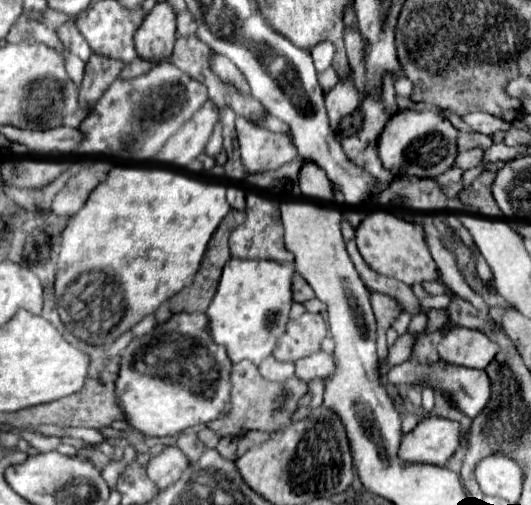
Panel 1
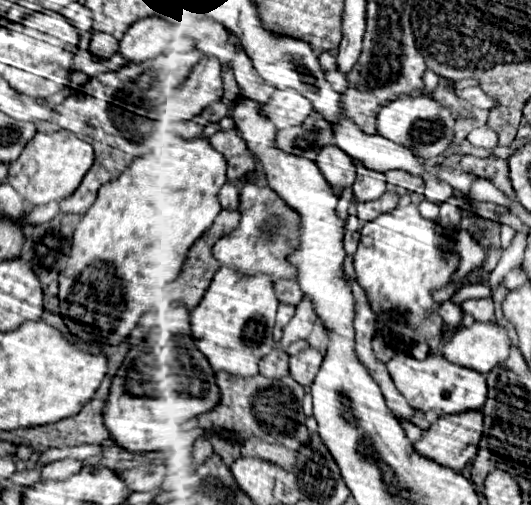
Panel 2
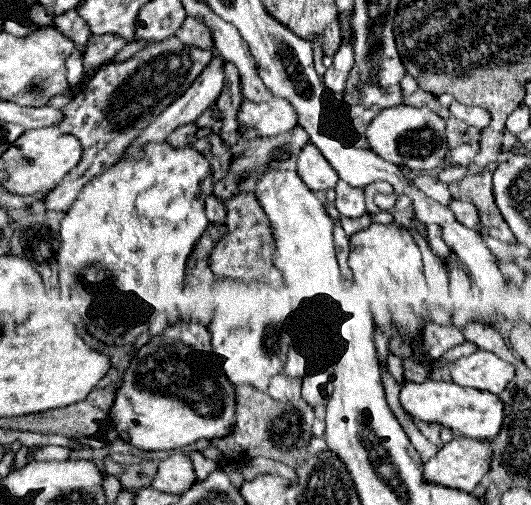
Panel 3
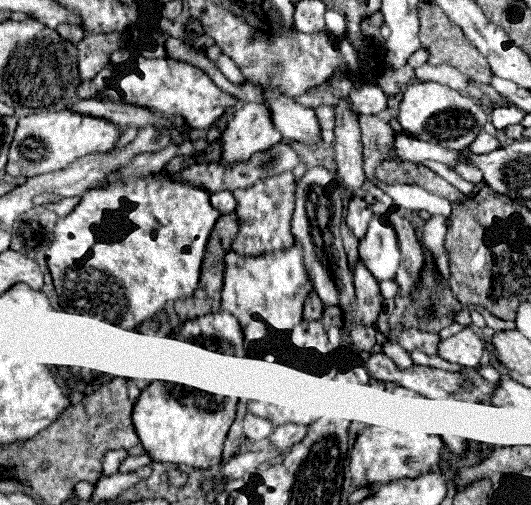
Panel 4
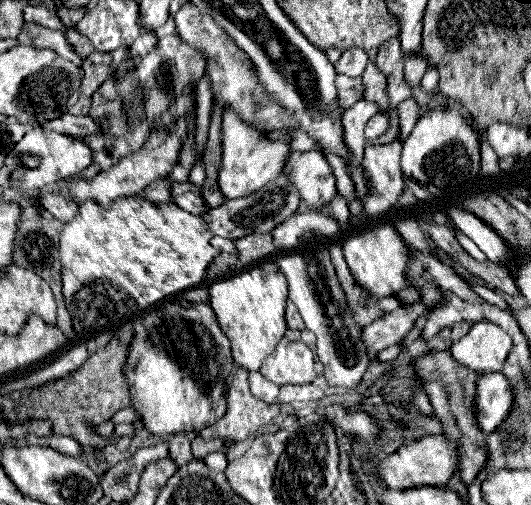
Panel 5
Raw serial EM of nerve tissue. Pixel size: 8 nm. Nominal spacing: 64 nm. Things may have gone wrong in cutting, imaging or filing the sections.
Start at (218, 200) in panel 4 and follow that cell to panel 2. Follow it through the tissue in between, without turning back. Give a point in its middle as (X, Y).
(229, 194)

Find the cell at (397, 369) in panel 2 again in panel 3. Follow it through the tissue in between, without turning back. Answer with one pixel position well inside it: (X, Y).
(474, 414)

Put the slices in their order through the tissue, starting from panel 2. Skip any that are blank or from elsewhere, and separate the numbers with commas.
2, 3, 1, 5, 4

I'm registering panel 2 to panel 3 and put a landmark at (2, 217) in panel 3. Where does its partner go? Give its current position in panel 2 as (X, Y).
(15, 225)

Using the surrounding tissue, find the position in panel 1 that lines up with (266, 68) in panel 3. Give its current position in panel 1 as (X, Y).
(265, 92)

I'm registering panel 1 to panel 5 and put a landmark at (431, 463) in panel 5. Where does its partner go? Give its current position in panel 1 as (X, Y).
(429, 449)

